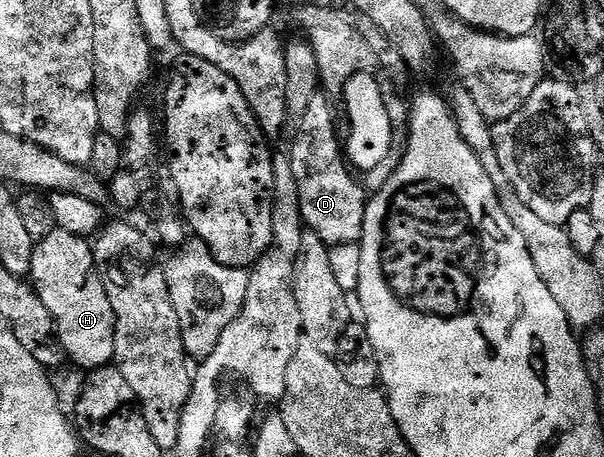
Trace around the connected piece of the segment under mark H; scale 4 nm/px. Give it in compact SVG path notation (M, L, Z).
M60 229L51 232L33 248L31 282L51 313L55 334L68 362L85 367L86 372L110 366L115 353L115 313L97 272L90 240Z

